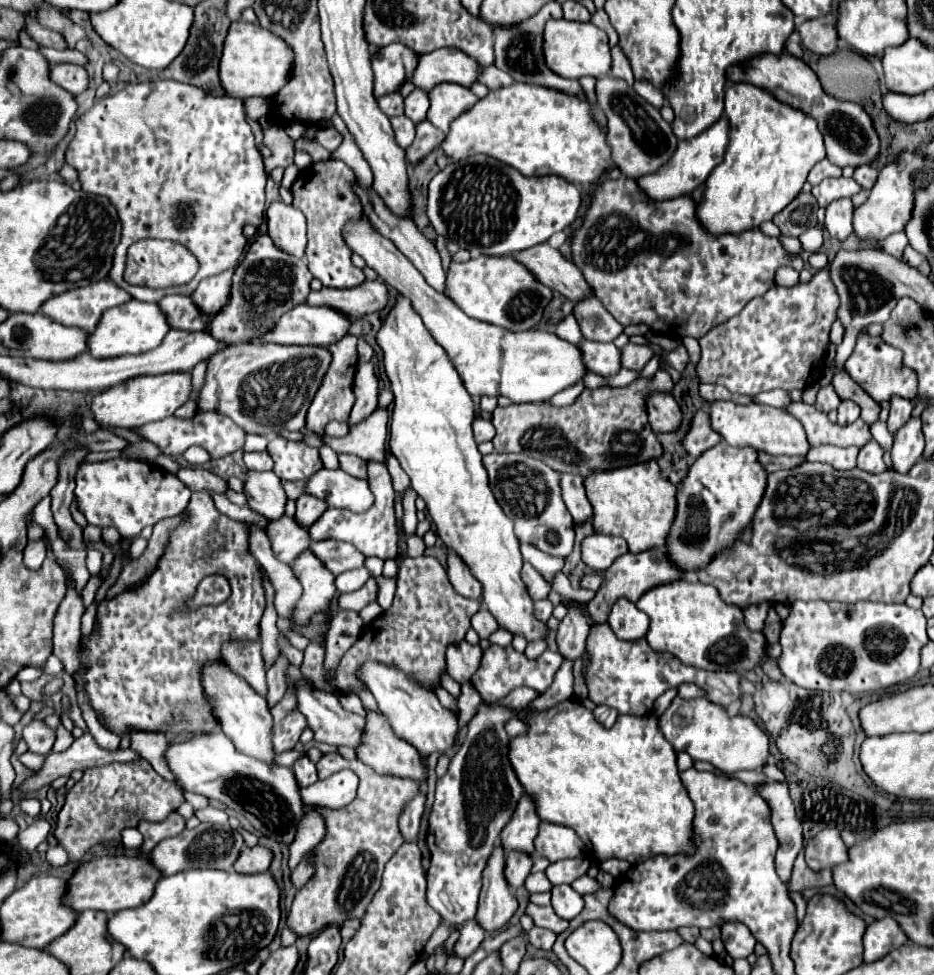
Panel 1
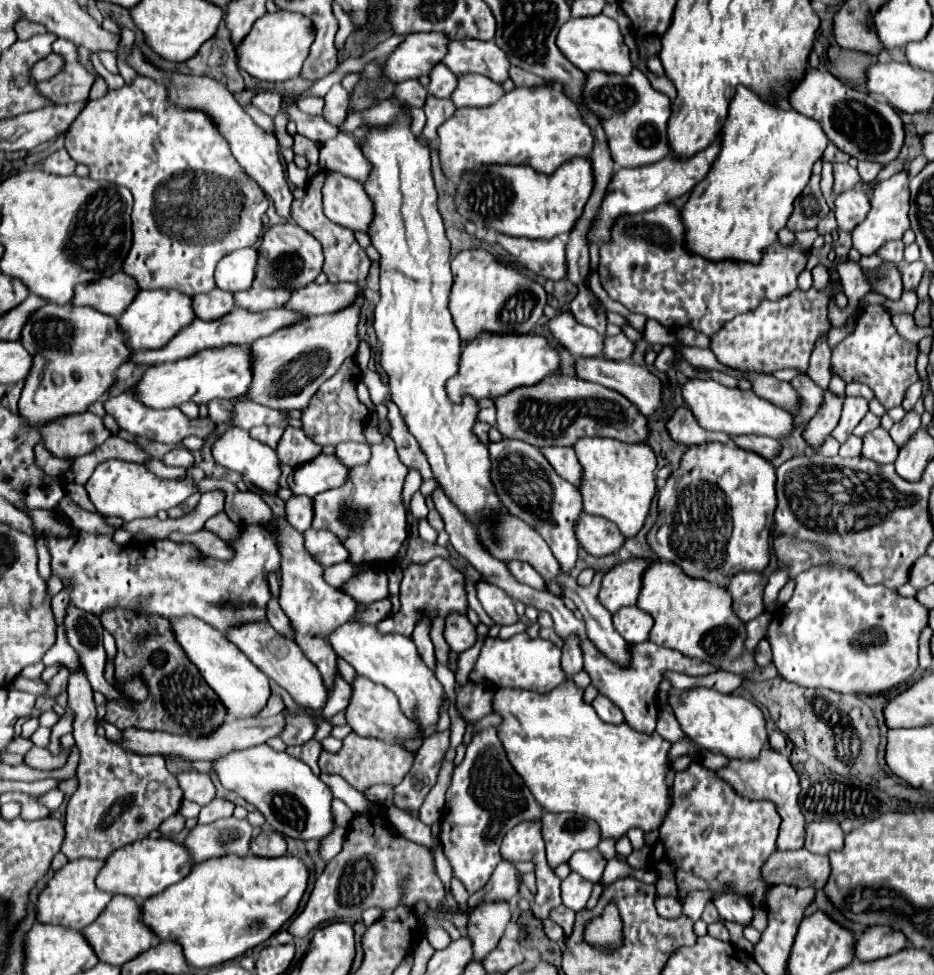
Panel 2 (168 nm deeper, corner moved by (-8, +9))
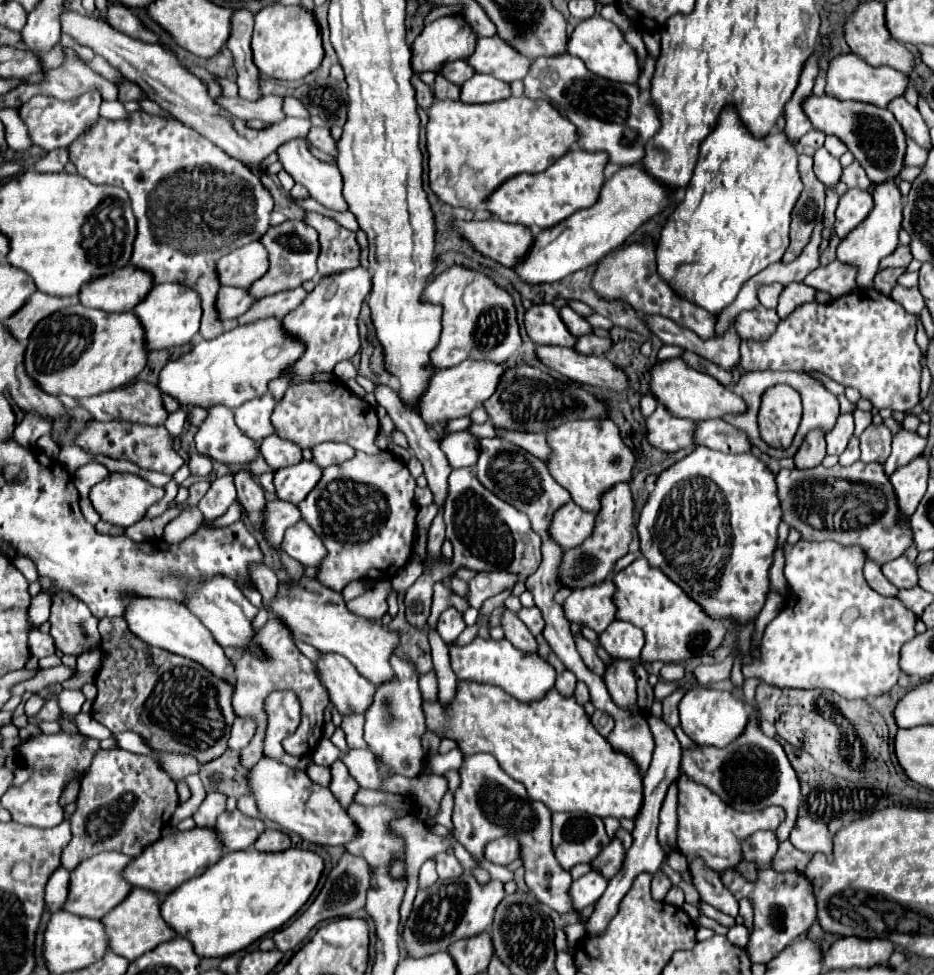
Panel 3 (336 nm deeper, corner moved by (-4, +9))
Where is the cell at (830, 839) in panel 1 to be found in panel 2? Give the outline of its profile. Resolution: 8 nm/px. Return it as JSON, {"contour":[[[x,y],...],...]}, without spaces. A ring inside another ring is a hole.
{"contour":[[[834,820],[812,822],[806,828],[806,850],[812,854],[830,854],[832,850],[840,850],[844,844],[844,832]]]}

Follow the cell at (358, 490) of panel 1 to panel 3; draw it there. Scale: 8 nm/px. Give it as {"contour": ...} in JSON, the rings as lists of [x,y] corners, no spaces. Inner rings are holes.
{"contour":[[[304,460],[290,468],[276,470],[274,472],[276,496],[284,502],[298,504],[318,484],[320,476],[322,476],[322,468],[318,468],[314,462],[304,462]]]}

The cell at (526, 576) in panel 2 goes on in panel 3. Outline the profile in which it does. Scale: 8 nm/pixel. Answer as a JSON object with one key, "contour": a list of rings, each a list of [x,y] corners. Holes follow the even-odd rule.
{"contour":[[[478,572],[470,582],[468,582],[468,594],[466,594],[466,602],[480,610],[482,602],[506,588],[512,588],[516,584],[518,576],[510,574],[510,572]]]}

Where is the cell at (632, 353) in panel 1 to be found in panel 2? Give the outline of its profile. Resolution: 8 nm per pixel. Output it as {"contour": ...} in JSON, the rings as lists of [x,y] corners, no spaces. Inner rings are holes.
{"contour":[[[618,334],[614,338],[606,338],[606,346],[604,346],[604,356],[616,362],[628,362],[634,354],[636,346],[632,340],[626,338],[626,334]]]}

